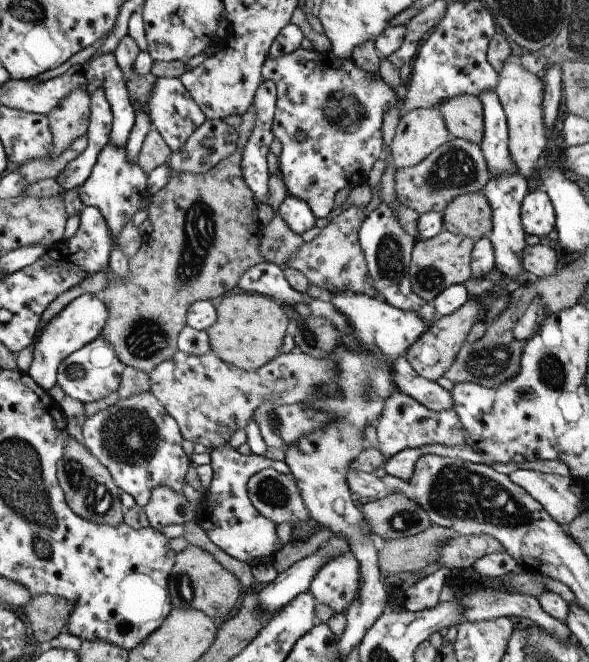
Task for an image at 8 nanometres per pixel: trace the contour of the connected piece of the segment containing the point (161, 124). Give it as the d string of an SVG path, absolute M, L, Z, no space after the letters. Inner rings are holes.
M158 78L153 84L147 106L152 128L162 135L172 153L182 148L182 144L207 119L179 78Z

